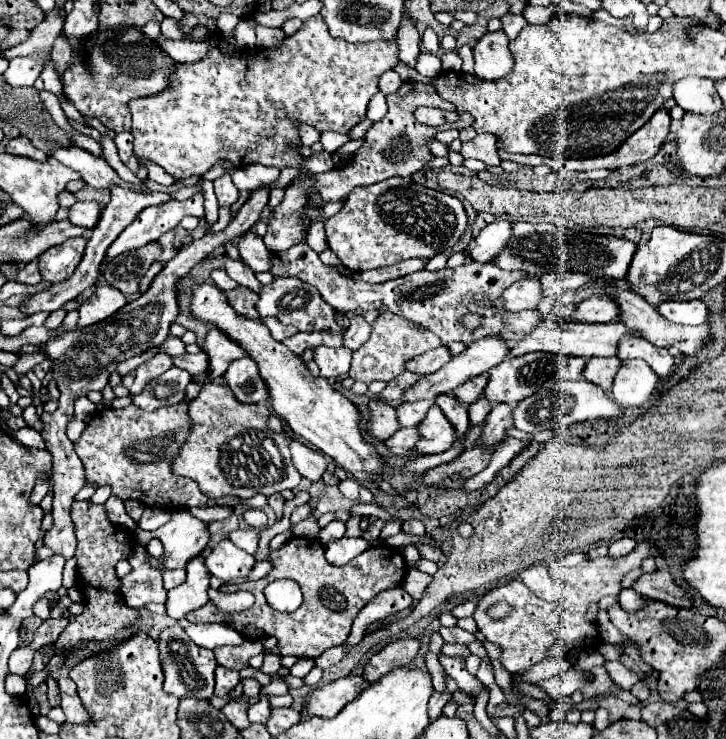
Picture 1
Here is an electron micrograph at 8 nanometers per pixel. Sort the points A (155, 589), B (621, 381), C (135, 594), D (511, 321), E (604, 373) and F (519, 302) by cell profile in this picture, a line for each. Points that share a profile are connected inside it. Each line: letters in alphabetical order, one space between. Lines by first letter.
A C
B
D
E
F

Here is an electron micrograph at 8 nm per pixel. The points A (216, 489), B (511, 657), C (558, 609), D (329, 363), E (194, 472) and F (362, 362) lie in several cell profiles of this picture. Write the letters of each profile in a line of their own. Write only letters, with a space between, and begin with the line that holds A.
A E
B C
D
F

